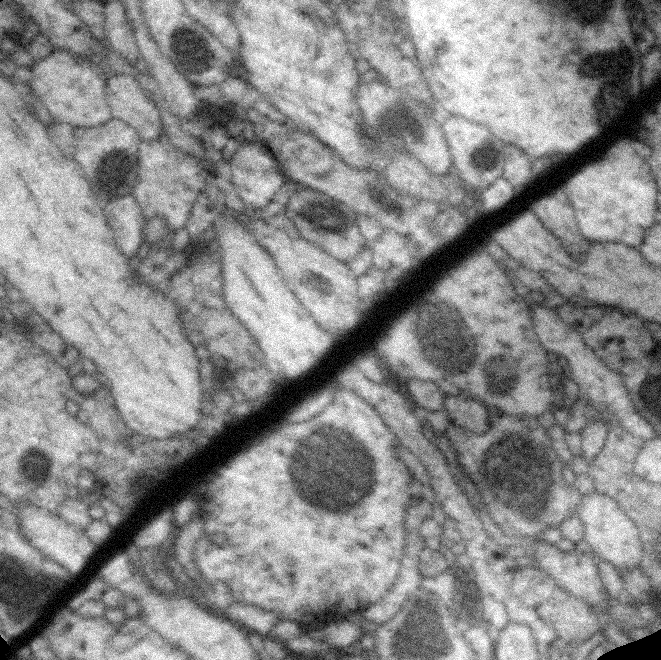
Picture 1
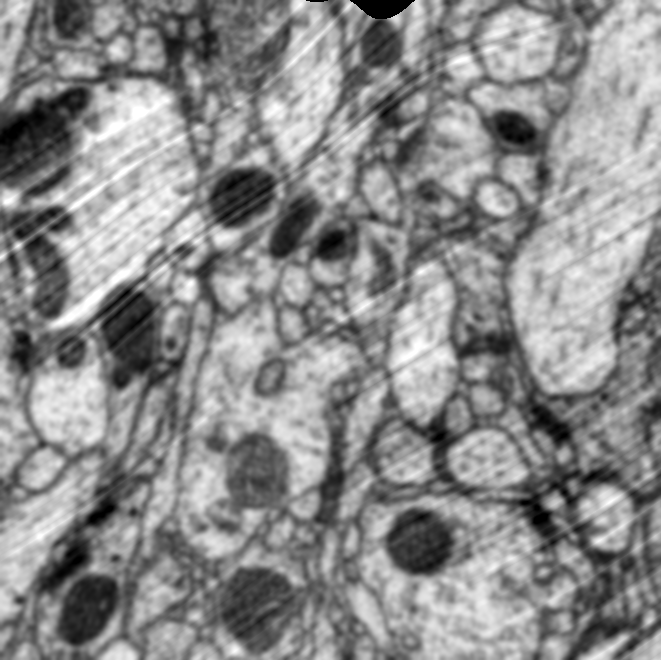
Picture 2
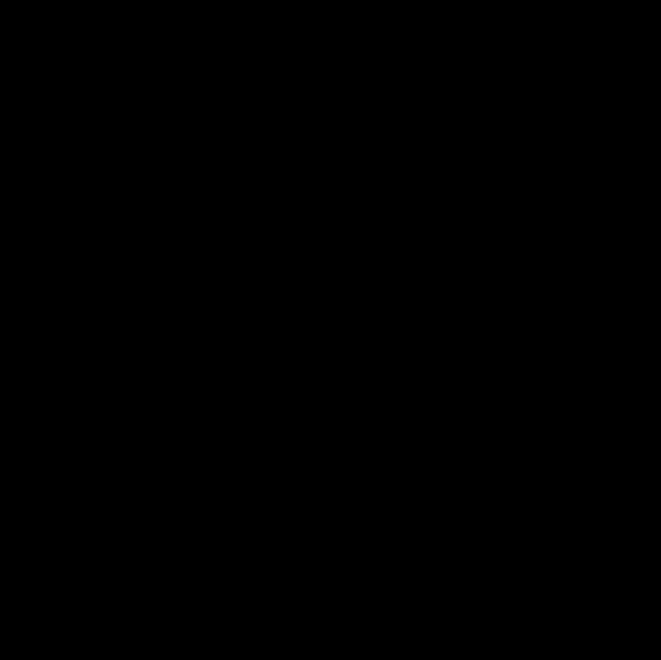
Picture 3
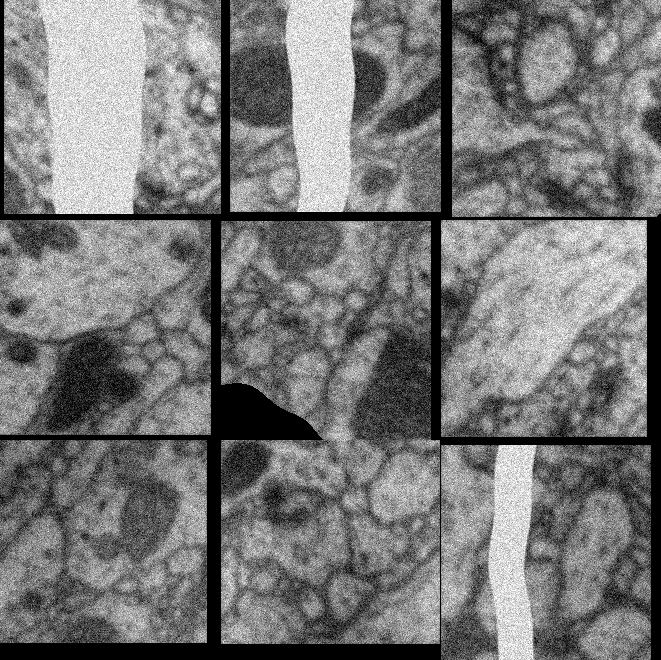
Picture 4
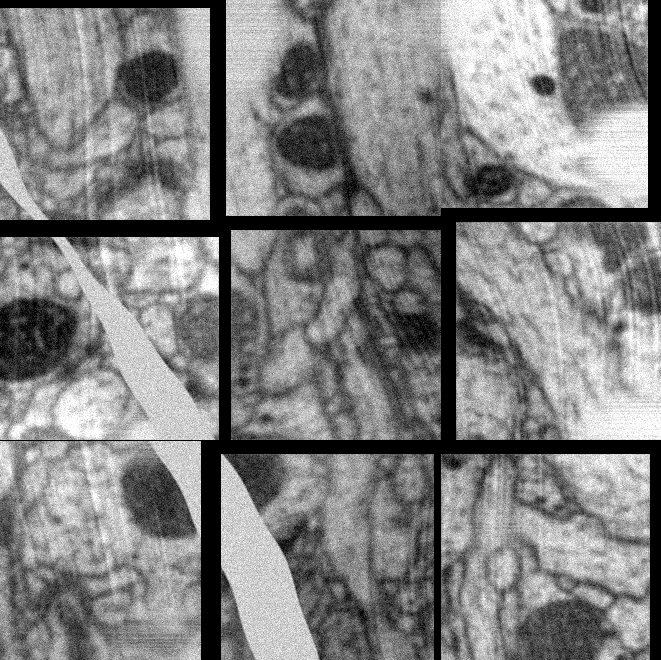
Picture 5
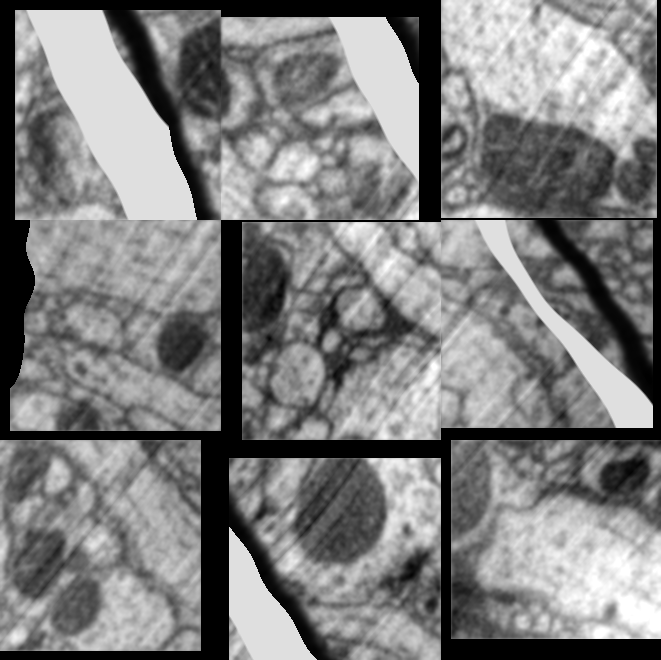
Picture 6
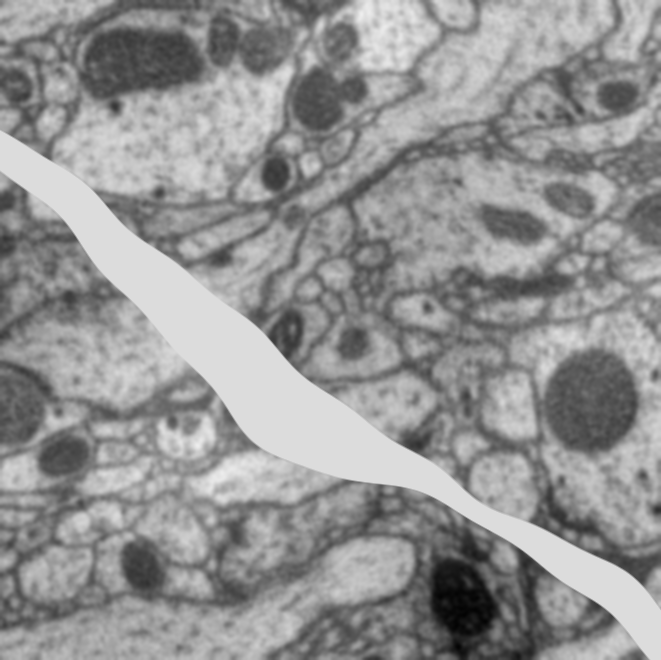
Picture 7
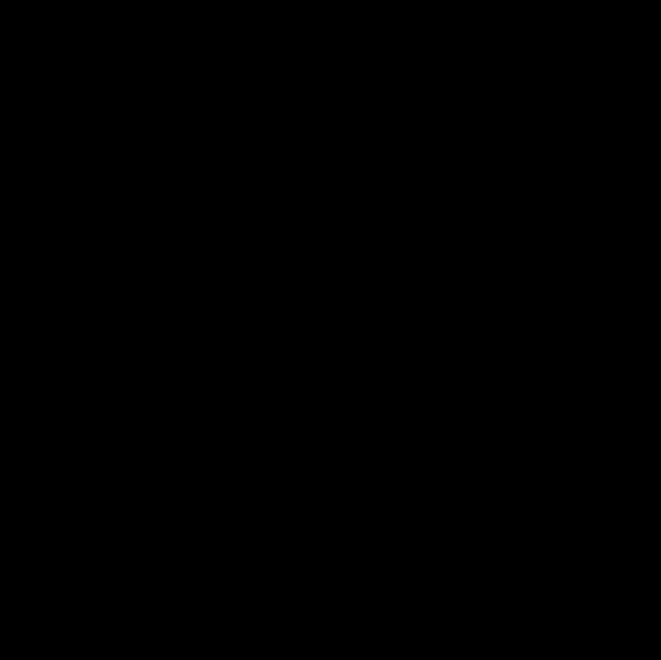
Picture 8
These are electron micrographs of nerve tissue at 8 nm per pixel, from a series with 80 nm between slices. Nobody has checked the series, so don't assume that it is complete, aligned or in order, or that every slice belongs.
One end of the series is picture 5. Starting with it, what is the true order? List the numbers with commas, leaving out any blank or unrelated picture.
5, 6, 7, 1, 2, 4

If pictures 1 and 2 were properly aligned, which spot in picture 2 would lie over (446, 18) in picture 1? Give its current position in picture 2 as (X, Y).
(160, 133)

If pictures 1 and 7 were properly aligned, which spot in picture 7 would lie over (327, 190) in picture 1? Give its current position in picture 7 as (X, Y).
(270, 318)

